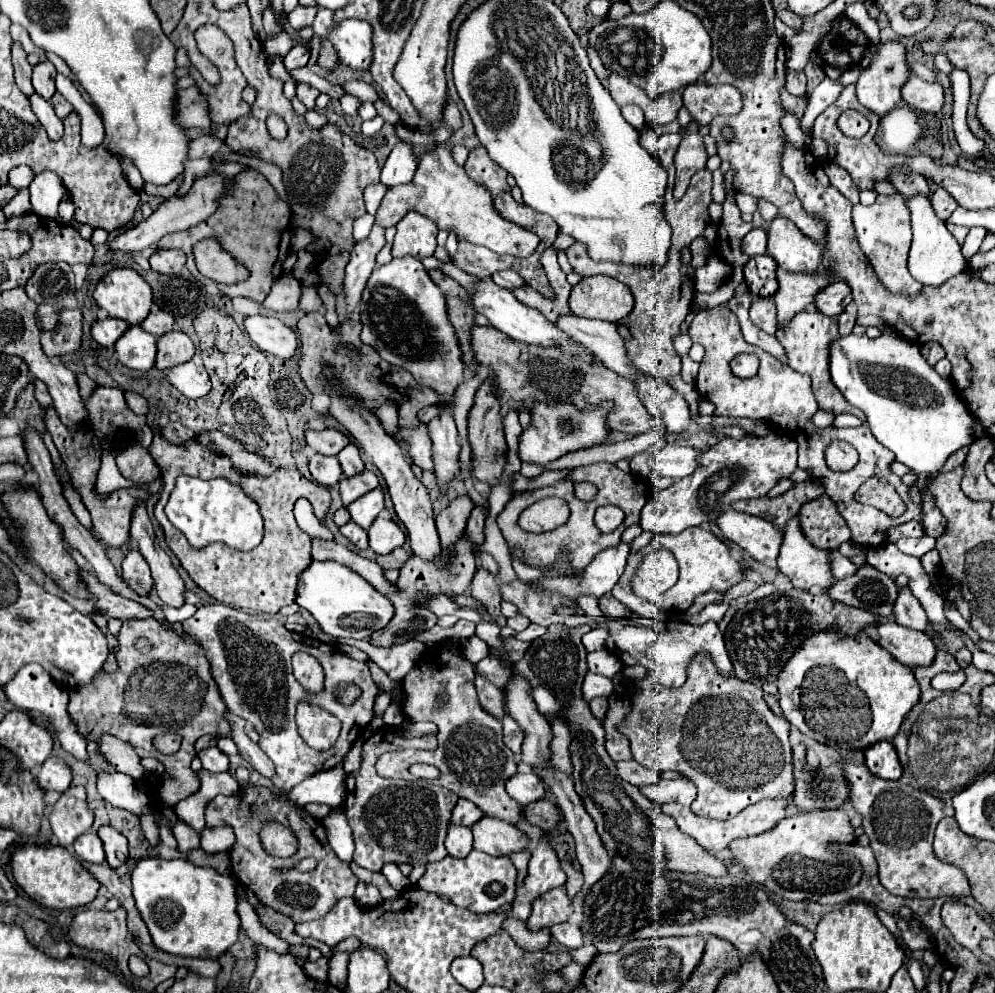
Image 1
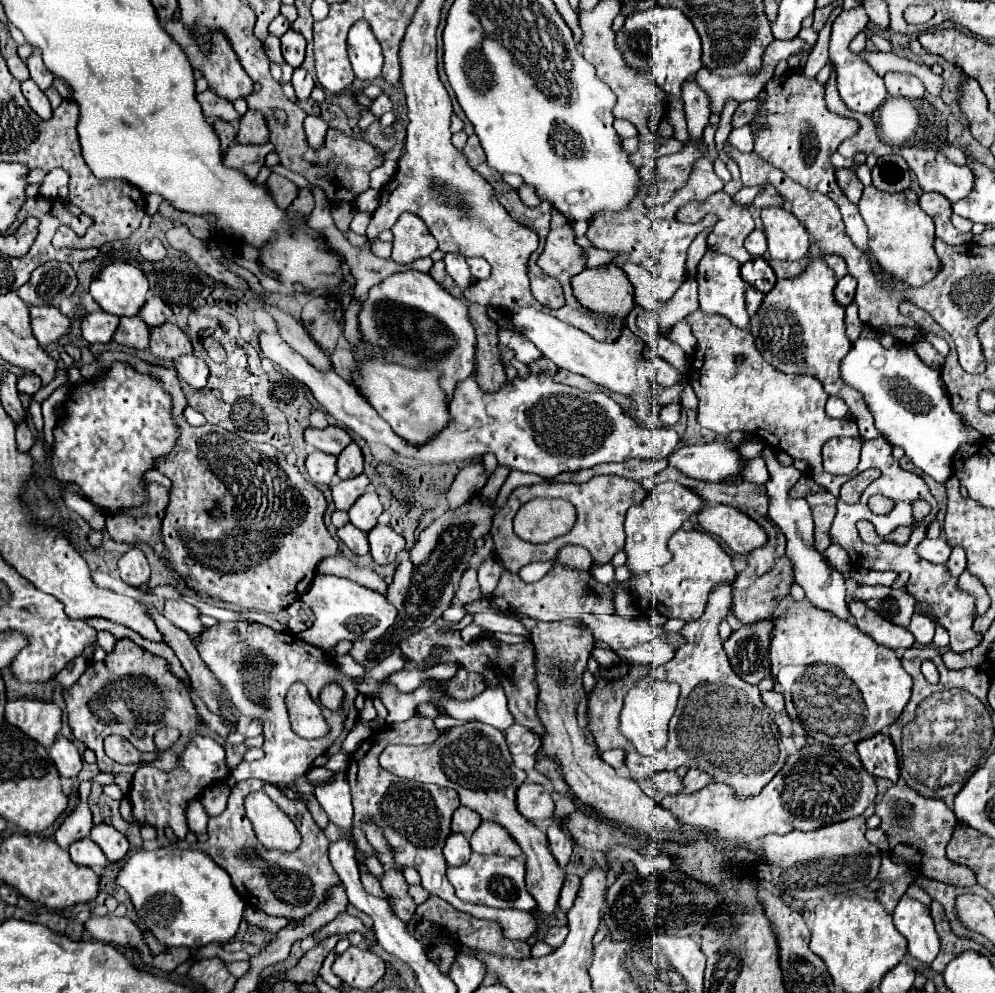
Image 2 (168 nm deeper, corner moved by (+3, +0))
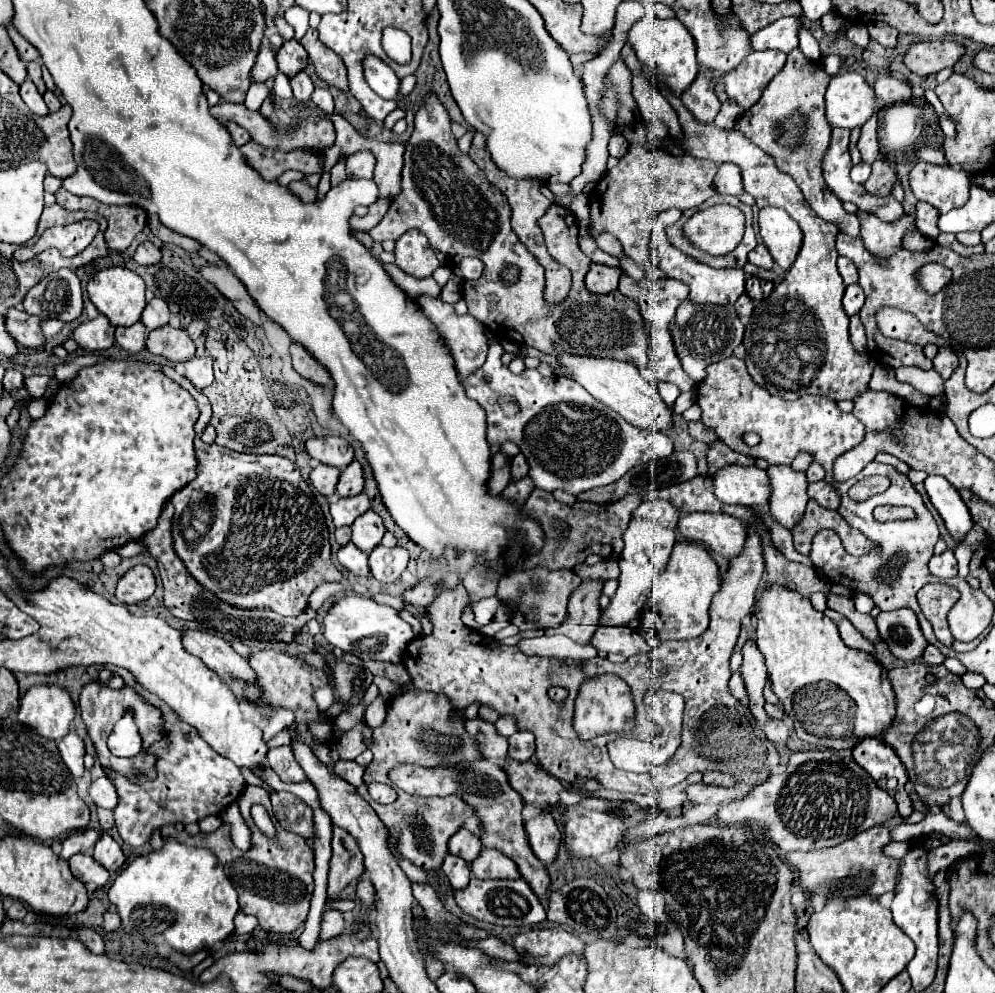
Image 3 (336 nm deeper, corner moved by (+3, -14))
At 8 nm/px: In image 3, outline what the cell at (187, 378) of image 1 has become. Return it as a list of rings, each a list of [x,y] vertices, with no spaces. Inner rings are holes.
[[[191,358],[185,362],[185,376],[197,390],[207,388],[213,382],[213,360],[205,358]]]

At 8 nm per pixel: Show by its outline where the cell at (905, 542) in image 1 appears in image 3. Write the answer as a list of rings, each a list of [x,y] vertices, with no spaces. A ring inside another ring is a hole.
[[[945,550],[941,556],[933,556],[929,560],[929,570],[939,580],[947,580],[957,576],[957,560],[953,556],[953,550]]]

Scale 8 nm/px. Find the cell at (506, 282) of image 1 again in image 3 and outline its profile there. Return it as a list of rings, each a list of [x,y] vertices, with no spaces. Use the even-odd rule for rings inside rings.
[[[463,258],[461,264],[457,264],[455,268],[457,276],[461,276],[463,280],[479,280],[483,274],[483,262],[479,258]]]

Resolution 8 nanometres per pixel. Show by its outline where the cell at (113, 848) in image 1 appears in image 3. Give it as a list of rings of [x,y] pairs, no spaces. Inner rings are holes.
[[[105,832],[101,834],[101,838],[95,844],[93,858],[101,866],[105,866],[109,872],[117,872],[125,864],[125,854],[123,854],[121,846],[109,834],[105,834]]]

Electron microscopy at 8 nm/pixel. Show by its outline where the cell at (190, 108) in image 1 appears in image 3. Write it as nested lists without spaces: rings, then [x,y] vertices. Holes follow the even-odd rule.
[[[221,100],[217,106],[211,108],[211,114],[221,120],[221,122],[237,122],[239,126],[243,126],[245,130],[251,132],[251,138],[255,142],[259,142],[265,148],[271,150],[281,150],[281,152],[291,152],[291,150],[299,150],[299,148],[307,148],[313,154],[325,154],[327,148],[331,148],[335,144],[335,128],[331,122],[331,116],[319,116],[319,114],[311,114],[307,118],[299,118],[297,122],[291,122],[287,130],[279,130],[277,126],[273,126],[259,110],[247,110],[245,104],[231,104]]]

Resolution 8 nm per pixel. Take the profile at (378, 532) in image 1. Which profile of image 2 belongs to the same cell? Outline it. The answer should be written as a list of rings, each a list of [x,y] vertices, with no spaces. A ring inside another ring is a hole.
[[[377,524],[369,530],[369,546],[371,556],[377,564],[389,564],[395,560],[397,552],[405,548],[405,540],[393,528]]]

